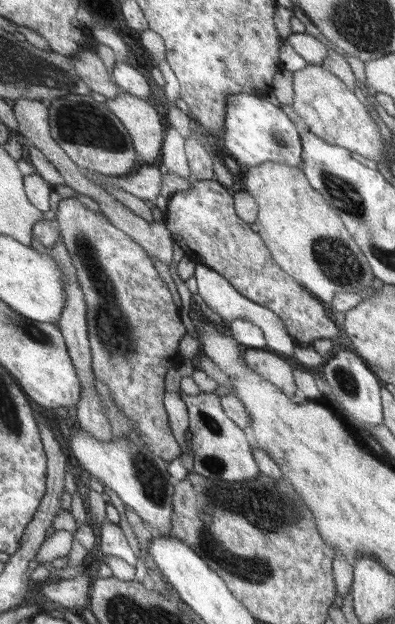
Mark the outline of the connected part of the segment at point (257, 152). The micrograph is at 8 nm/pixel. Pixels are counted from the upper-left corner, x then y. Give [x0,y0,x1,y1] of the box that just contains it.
[223,94,304,167]

